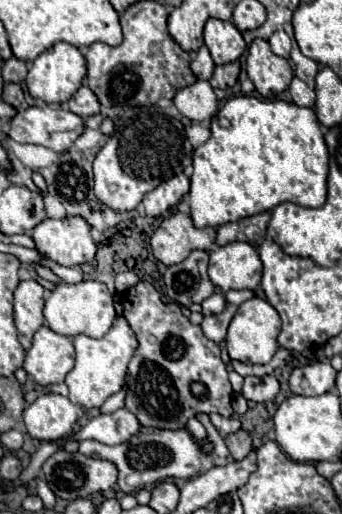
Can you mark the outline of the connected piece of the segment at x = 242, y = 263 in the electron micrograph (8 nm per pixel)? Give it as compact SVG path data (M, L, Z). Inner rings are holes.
M247 242L219 246L209 254L209 278L221 290L255 290L261 282L263 264Z

